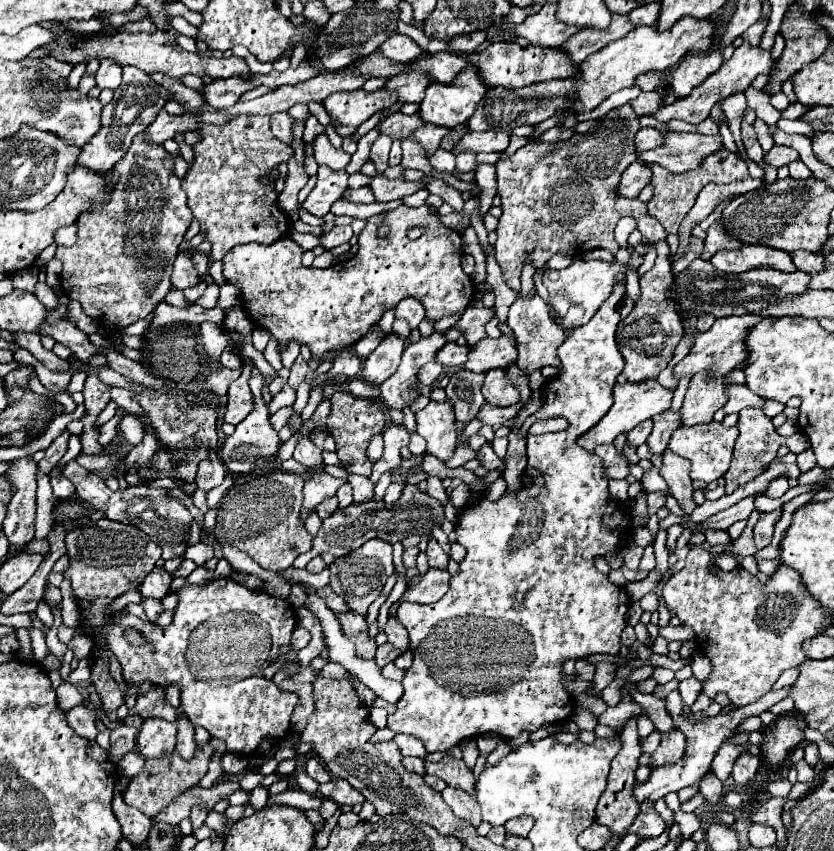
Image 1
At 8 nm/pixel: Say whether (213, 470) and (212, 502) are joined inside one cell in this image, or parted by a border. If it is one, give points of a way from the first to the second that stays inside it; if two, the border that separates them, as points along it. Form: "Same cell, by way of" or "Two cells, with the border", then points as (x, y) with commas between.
Two cells, with the border (208, 492), (216, 487), (219, 487), (224, 482), (227, 472)

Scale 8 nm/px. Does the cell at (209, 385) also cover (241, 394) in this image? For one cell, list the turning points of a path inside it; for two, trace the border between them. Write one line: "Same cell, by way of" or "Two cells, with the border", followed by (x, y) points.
Two cells, with the border (227, 396), (231, 383), (233, 383), (233, 381), (236, 381), (241, 376), (243, 366)

